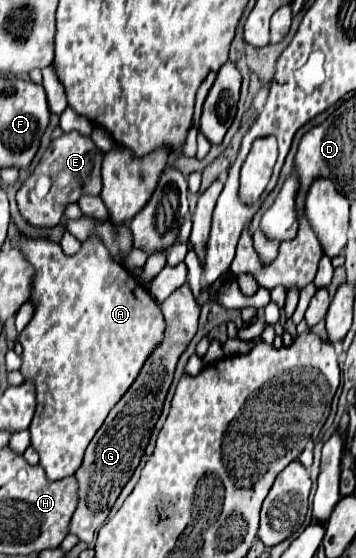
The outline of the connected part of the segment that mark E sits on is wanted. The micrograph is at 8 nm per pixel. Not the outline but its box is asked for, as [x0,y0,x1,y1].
[16,131,104,227]

